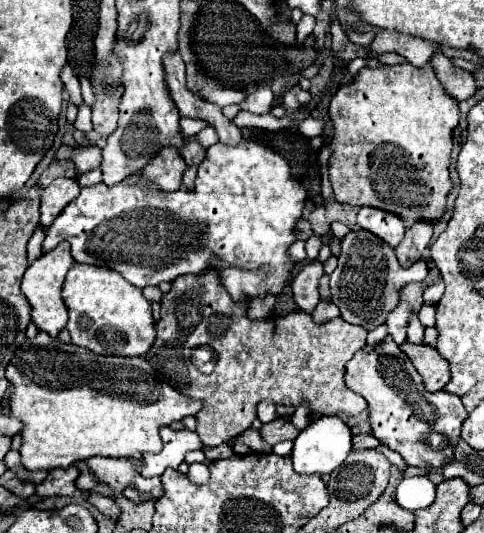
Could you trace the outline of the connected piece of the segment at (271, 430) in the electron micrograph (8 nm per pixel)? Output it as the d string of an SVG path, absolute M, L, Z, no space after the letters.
M284 418L262 424L262 428L260 428L262 440L270 446L274 446L276 442L282 442L282 440L292 440L292 438L296 438L296 434L298 434L298 430L290 424L290 420L284 420Z

